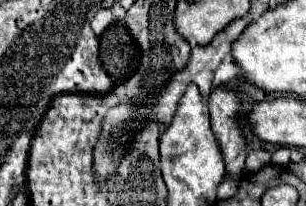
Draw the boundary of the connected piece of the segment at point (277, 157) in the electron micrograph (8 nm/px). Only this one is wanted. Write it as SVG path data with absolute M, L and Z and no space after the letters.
M286 146L279 147L272 155L271 163L286 167L290 162L290 148Z

